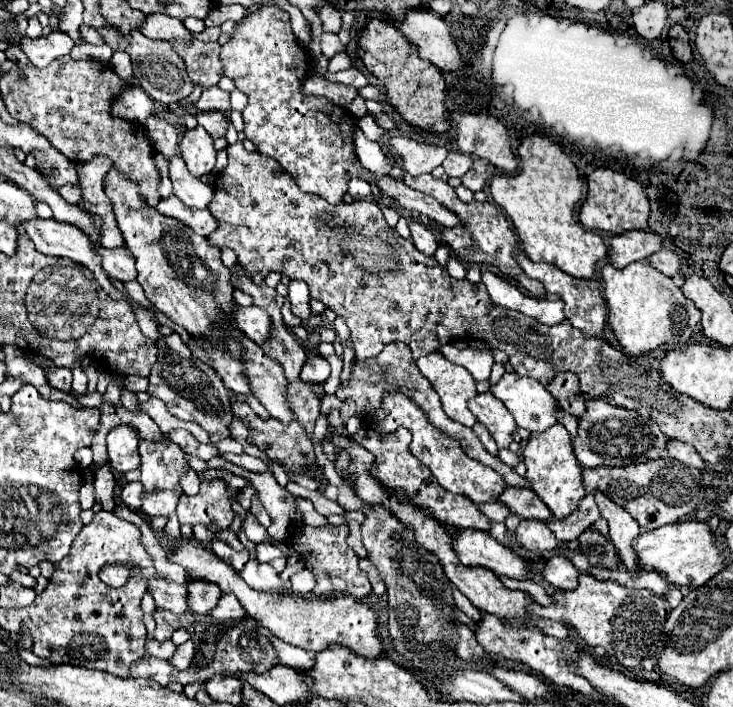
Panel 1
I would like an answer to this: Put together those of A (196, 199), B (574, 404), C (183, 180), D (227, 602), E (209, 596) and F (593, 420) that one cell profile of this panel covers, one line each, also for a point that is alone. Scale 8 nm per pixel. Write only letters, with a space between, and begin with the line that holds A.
A C
B
D
E
F

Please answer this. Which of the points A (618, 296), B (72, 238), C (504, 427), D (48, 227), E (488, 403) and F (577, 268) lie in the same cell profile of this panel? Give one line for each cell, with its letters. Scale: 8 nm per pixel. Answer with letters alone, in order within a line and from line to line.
A
B D
C E
F

